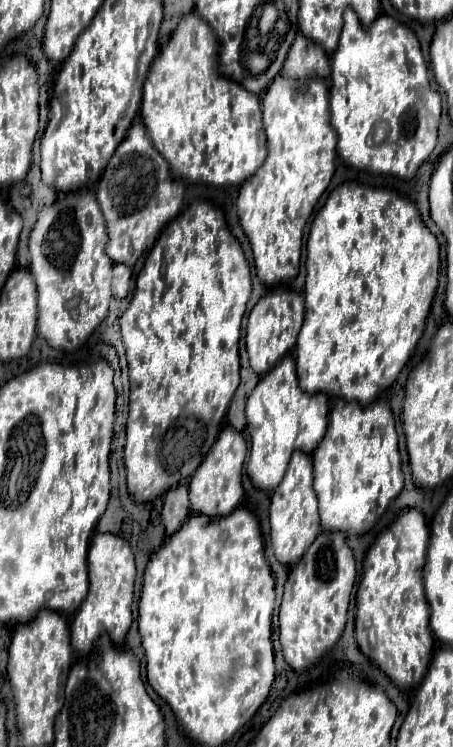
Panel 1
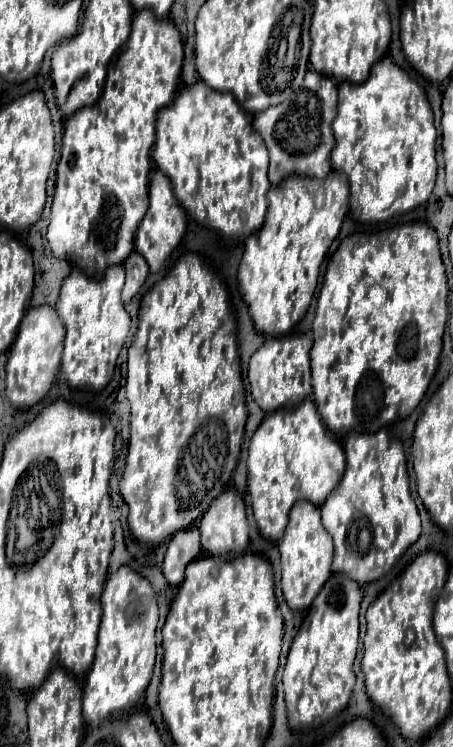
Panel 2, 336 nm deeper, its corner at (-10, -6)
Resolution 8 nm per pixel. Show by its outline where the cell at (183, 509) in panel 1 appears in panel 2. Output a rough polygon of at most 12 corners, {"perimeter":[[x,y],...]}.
{"perimeter":[[198,528],[176,532],[166,548],[164,576],[178,586],[202,552]]}

